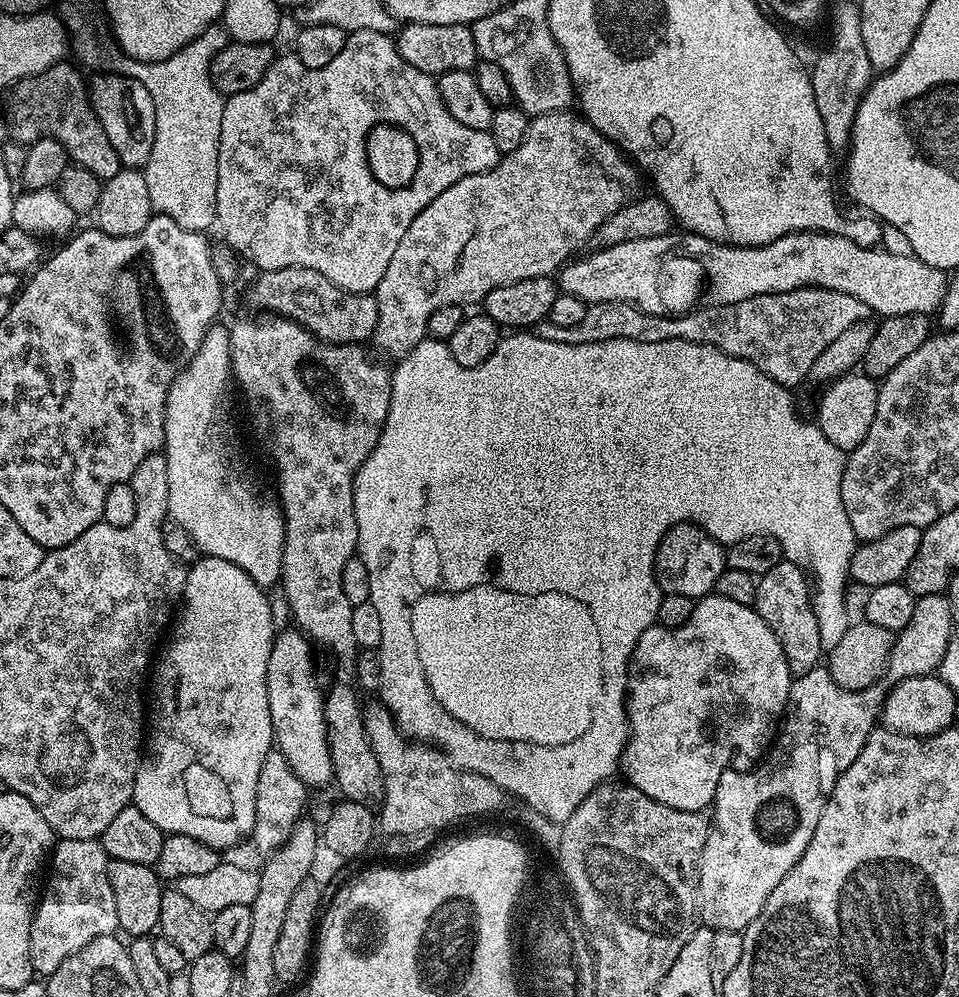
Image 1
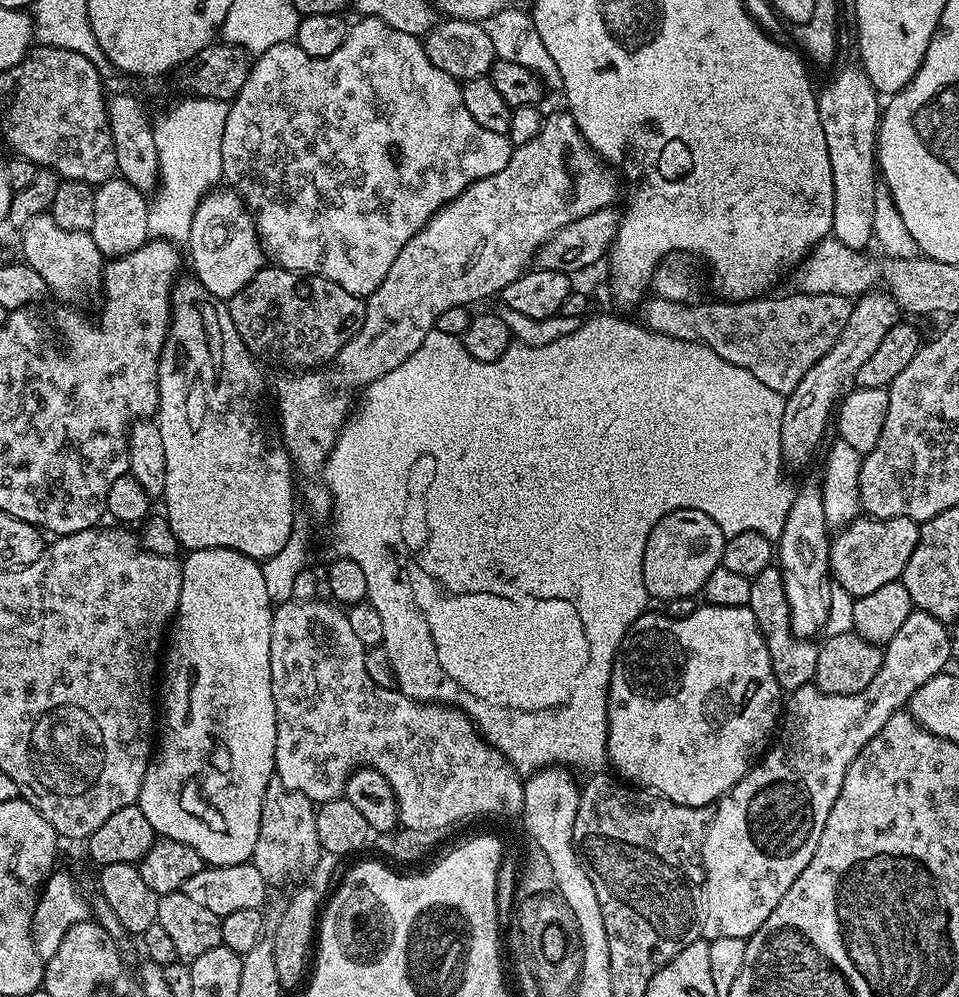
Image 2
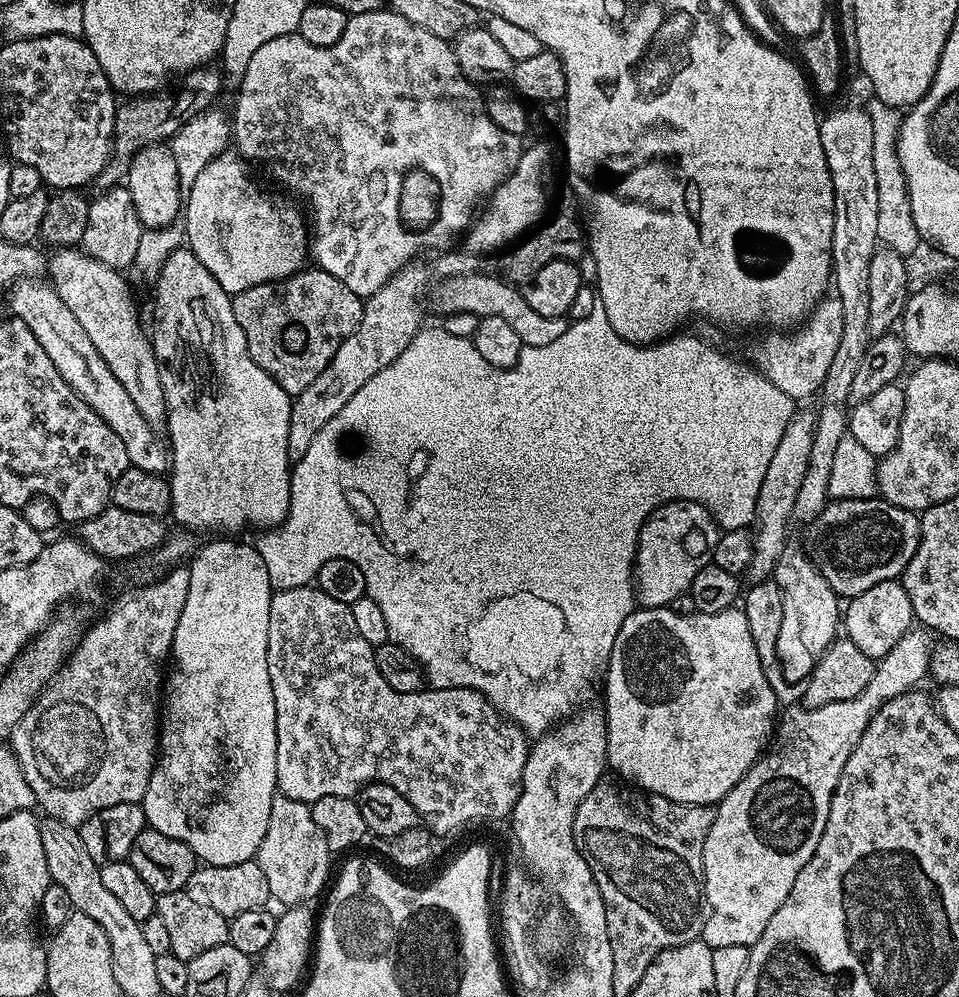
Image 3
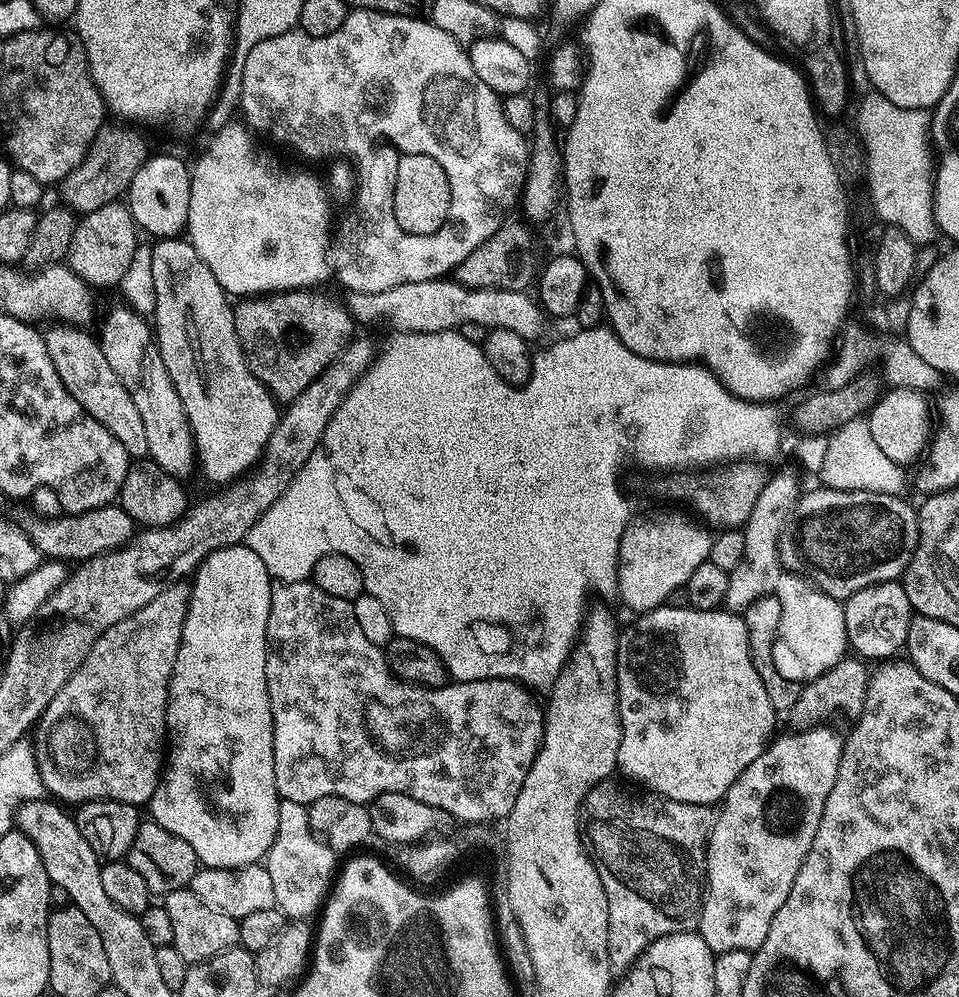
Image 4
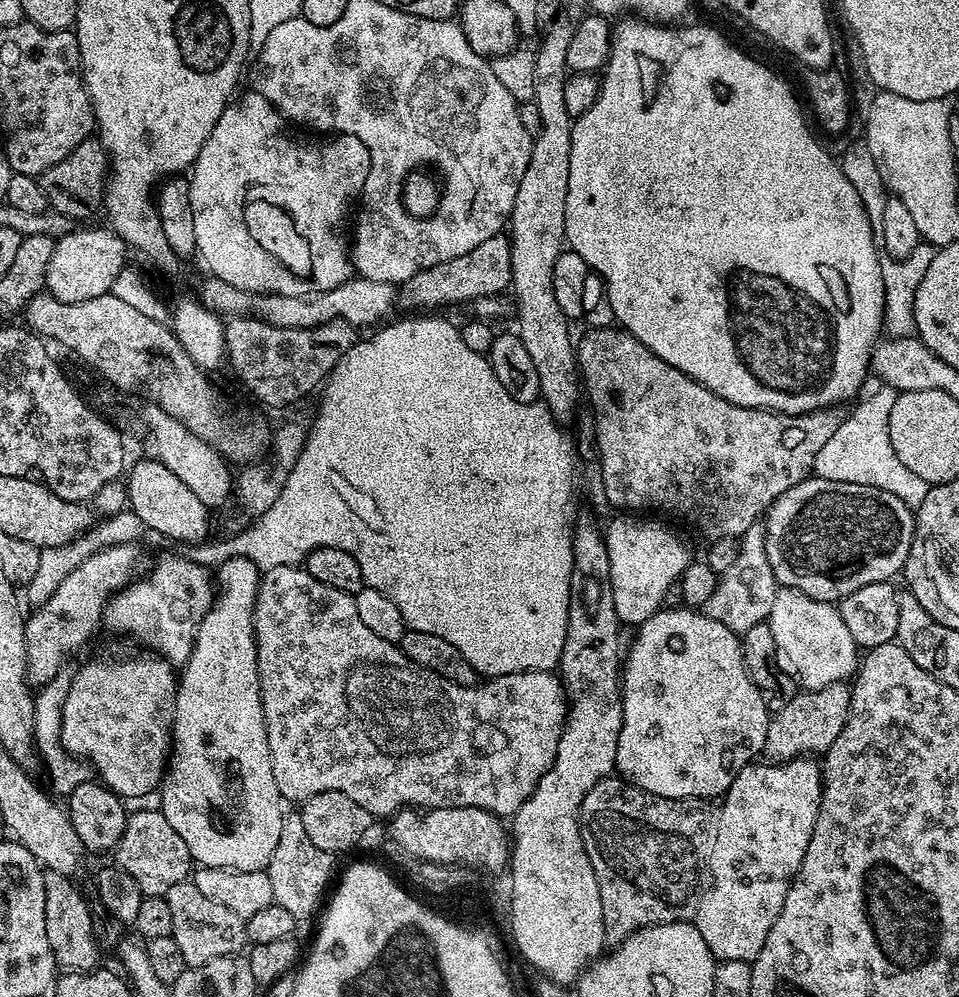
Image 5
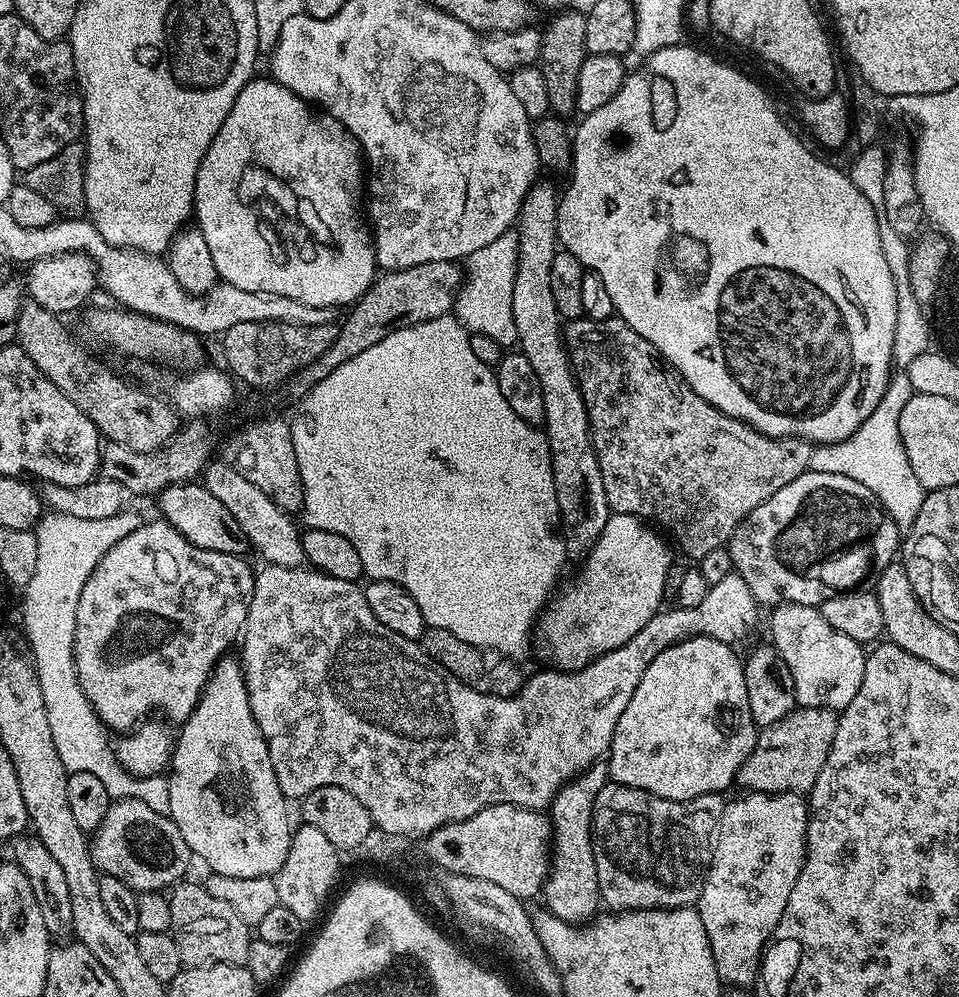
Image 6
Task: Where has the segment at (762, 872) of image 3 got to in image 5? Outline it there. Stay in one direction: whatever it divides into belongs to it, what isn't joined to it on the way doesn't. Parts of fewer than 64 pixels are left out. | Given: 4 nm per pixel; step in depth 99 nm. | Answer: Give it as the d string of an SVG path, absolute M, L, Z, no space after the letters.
M812 758L787 760L784 764L773 764L771 762L760 763L753 762L747 764L737 774L734 782L728 787L727 792L724 793L722 803L719 805L718 834L714 838L714 846L708 859L710 883L707 885L706 891L700 901L700 909L694 921L696 929L700 931L702 938L706 938L706 946L710 946L712 955L716 957L717 961L751 962L758 958L762 946L766 946L766 938L770 934L774 922L778 922L778 914L782 914L782 902L786 902L786 894L790 890L792 880L796 877L798 870L802 866L802 858L806 858L806 846L810 846L810 838L814 834L814 822L818 822L820 799L824 793L824 778L821 765Z

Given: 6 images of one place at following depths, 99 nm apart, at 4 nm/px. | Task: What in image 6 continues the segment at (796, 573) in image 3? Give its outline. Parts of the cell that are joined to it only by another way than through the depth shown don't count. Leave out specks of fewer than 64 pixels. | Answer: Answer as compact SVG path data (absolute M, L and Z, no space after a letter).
M778 604L771 609L772 636L780 656L794 674L794 694L801 708L830 708L843 710L858 694L864 673L865 645L854 638L834 630L820 613L819 607L810 604Z

